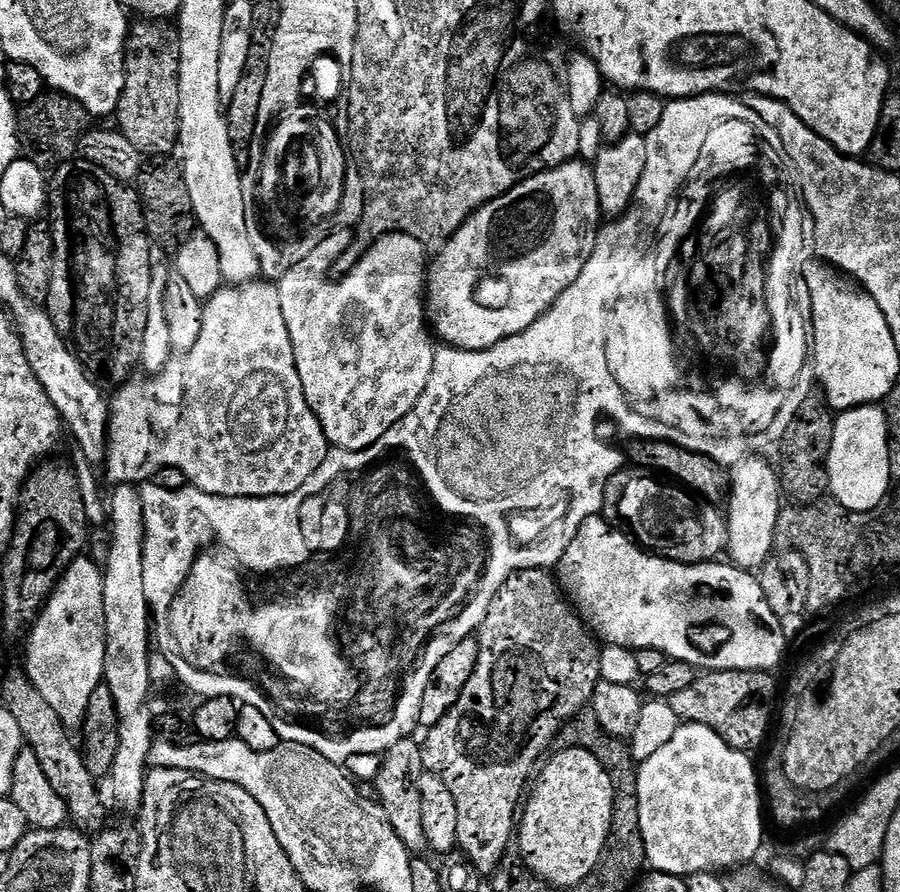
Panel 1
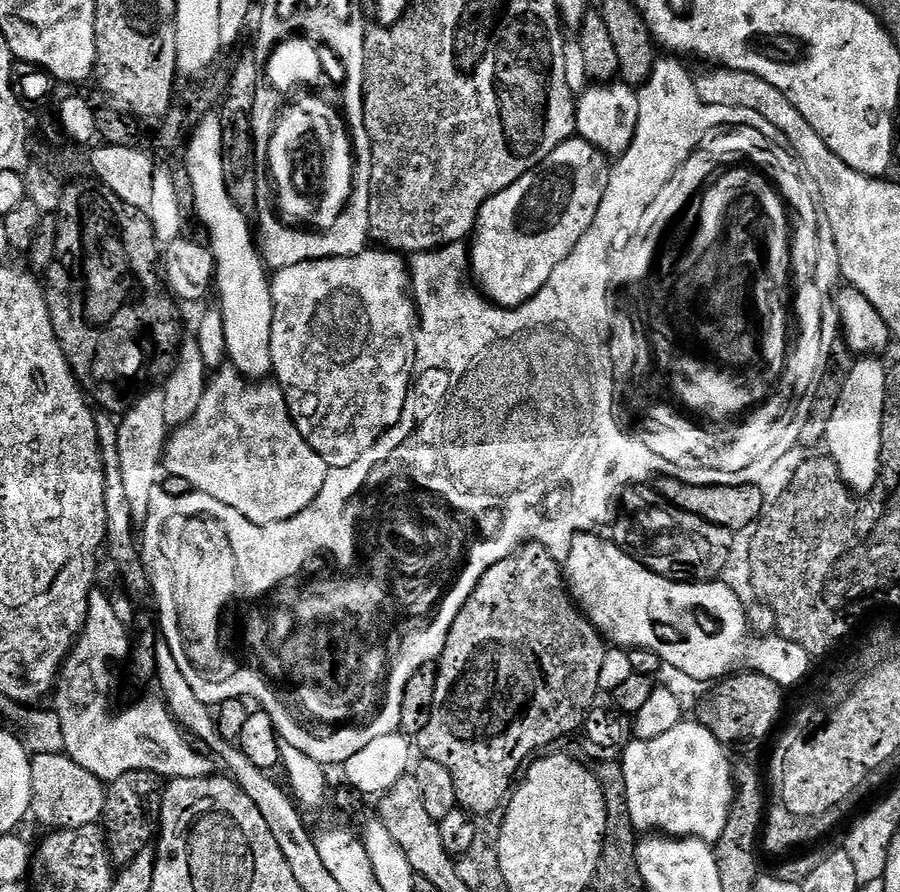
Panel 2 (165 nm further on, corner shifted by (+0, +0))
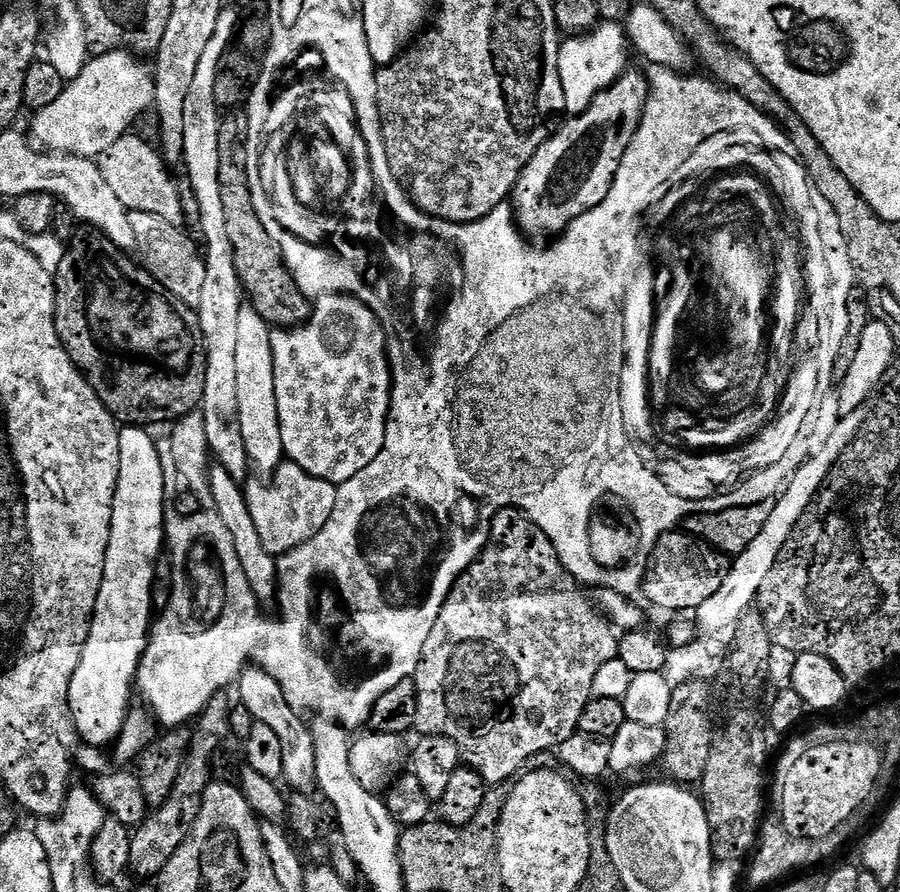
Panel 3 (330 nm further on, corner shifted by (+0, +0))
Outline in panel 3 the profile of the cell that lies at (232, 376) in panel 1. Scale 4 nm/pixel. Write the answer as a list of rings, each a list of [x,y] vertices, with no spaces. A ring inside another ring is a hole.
[[[291,462],[281,463],[275,473],[273,484],[263,484],[255,478],[247,481],[244,497],[250,510],[250,518],[254,518],[254,526],[258,530],[258,538],[262,538],[262,546],[274,557],[281,557],[285,552],[293,552],[302,546],[314,534],[318,534],[338,502],[337,485],[326,482],[322,478],[314,478],[302,470],[302,466]]]

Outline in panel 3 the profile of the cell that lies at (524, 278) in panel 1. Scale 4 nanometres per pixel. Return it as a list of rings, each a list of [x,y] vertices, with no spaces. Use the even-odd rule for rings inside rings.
[[[625,70],[609,88],[599,92],[585,112],[575,113],[568,121],[565,119],[522,170],[510,200],[514,205],[515,219],[525,233],[533,232],[536,236],[543,232],[563,233],[569,224],[573,224],[579,216],[586,214],[606,198],[618,174],[618,166],[642,122],[648,101],[647,75],[643,71],[632,71]]]

